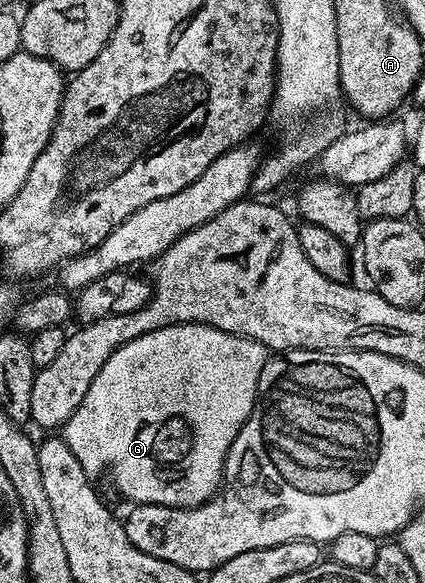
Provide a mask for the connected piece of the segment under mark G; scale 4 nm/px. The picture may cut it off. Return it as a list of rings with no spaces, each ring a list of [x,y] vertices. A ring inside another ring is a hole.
[[[174,324],[168,328],[162,328],[156,332],[145,334],[125,346],[121,346],[101,366],[97,378],[93,378],[93,386],[89,386],[89,394],[77,406],[77,410],[61,429],[61,437],[68,444],[74,457],[81,462],[81,467],[90,478],[103,476],[108,472],[115,488],[136,504],[160,504],[170,508],[196,508],[198,504],[204,504],[219,491],[219,485],[223,483],[223,464],[231,449],[231,444],[237,438],[237,434],[245,426],[245,422],[251,417],[251,411],[255,409],[255,401],[259,398],[259,379],[261,370],[269,359],[269,350],[261,342],[250,340],[244,336],[234,336],[225,330],[210,328],[204,324]]]

